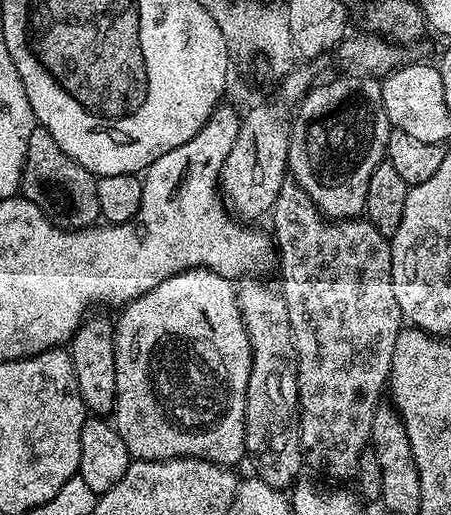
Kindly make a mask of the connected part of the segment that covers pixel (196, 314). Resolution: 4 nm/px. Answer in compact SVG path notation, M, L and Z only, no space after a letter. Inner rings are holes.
M191 268L164 280L164 284L156 284L152 292L144 292L144 296L133 305L121 307L119 318L114 322L114 351L116 352L116 404L112 415L113 425L124 440L131 459L144 462L159 462L169 458L207 458L218 466L237 467L246 452L246 397L248 396L248 378L252 372L252 348L242 313L238 307L238 291L231 279L220 276L211 270ZM134 386L142 397L142 414L154 426L134 426Z

